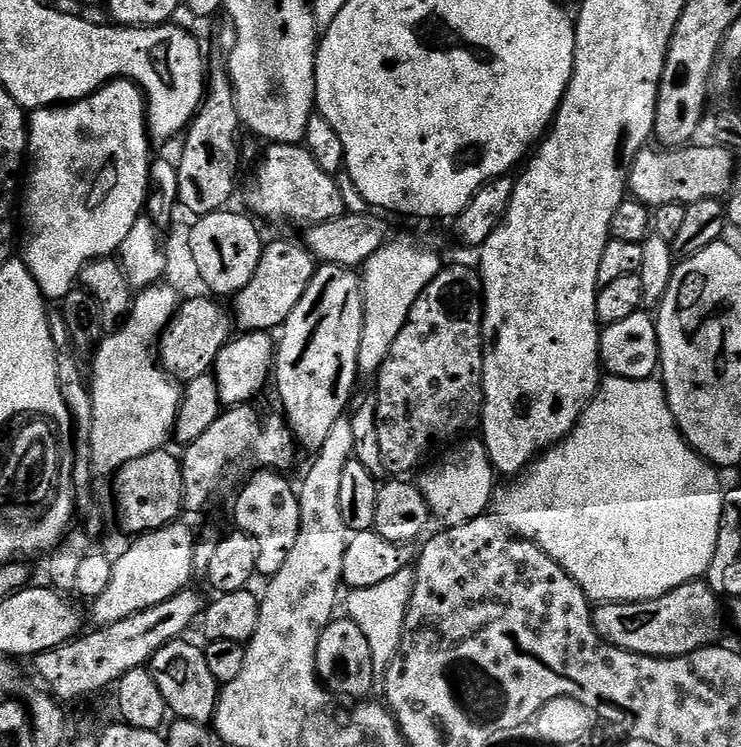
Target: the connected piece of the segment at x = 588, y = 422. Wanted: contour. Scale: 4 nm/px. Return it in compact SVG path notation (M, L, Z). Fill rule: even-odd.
M605 375L601 379L599 388L592 395L592 401L580 415L580 420L572 427L572 433L564 437L561 443L555 444L547 452L536 457L522 475L509 488L504 488L495 493L494 516L500 525L507 528L513 536L522 540L530 540L541 548L582 590L589 601L596 604L636 604L639 600L653 600L665 596L670 590L688 584L692 580L701 579L707 573L718 546L718 534L722 522L724 509L724 492L720 488L717 469L702 459L695 450L684 441L684 435L676 424L674 414L668 405L668 395L663 383L659 379L635 380L634 378L616 377Z

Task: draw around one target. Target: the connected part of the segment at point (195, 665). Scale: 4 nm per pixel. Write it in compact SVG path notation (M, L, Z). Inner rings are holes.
M181 638L162 646L150 661L150 671L162 698L166 698L169 713L177 720L189 720L205 726L211 725L216 718L216 704L220 701L221 685L217 684L210 666L206 666L204 648L191 644L191 639Z

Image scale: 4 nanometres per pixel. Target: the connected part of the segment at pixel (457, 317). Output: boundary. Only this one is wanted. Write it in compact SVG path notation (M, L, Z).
M460 264L453 268L441 267L434 282L430 282L430 286L422 290L418 302L414 302L406 326L402 326L398 338L394 338L394 346L390 346L390 354L374 380L378 443L385 473L396 478L407 477L407 472L415 473L429 459L427 456L432 448L463 437L468 434L463 432L481 423L484 410L484 306L481 296L482 281L475 267L463 268Z

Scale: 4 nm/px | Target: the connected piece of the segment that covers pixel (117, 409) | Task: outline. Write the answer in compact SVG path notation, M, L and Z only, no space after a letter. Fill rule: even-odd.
M172 287L147 288L135 297L131 313L123 321L121 328L124 329L113 336L112 333L105 335L102 341L104 384L93 383L90 388L95 404L92 448L97 473L115 474L136 458L161 451L173 435L182 388L158 363L154 349L181 303Z

